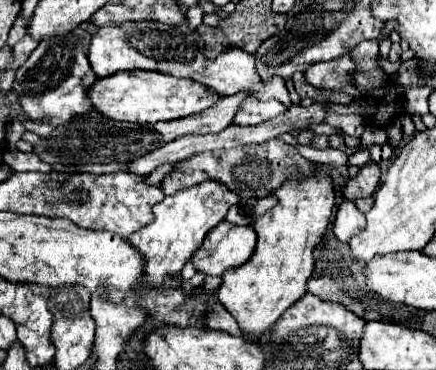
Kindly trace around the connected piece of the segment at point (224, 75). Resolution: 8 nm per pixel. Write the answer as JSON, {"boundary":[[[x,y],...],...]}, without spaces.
{"boundary":[[[127,22],[121,26],[101,28],[93,36],[89,50],[87,50],[89,64],[97,78],[107,78],[121,70],[155,70],[163,74],[171,74],[177,78],[191,78],[195,82],[207,84],[207,88],[231,96],[237,92],[249,92],[259,100],[279,100],[285,108],[291,108],[291,98],[283,78],[271,76],[269,80],[261,80],[255,72],[255,56],[235,48],[225,54],[219,54],[217,60],[209,62],[203,56],[203,40],[195,30],[189,30],[187,24],[179,28],[169,28],[167,24],[153,24],[153,22]]]}

